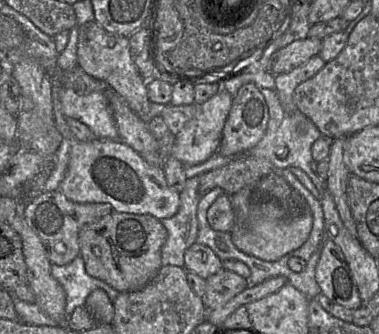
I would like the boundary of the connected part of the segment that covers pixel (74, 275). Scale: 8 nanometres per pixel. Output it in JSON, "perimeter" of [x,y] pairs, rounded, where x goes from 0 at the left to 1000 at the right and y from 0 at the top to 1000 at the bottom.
{"perimeter":[[[211,763],[174,793],[135,793],[135,823],[169,865],[177,952],[201,919],[224,916],[230,886],[251,865],[274,868],[296,904],[314,880],[274,841],[232,823],[222,778]]]}

